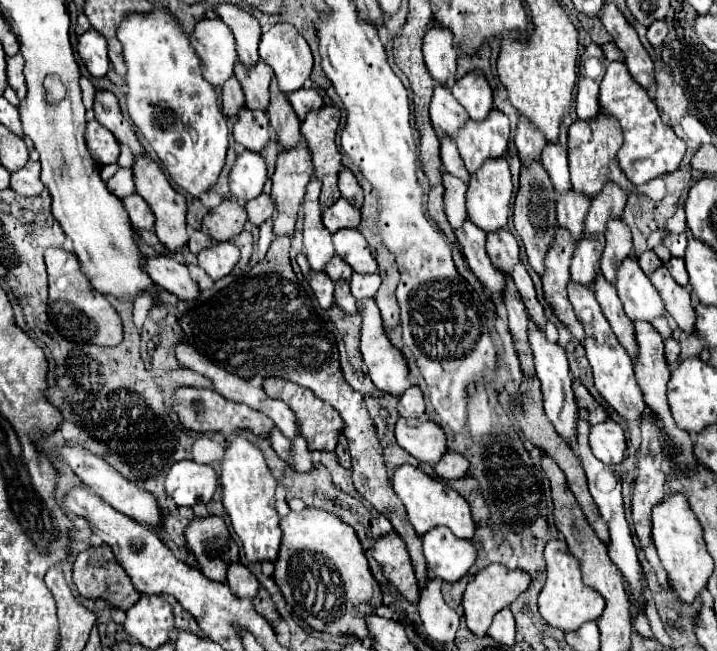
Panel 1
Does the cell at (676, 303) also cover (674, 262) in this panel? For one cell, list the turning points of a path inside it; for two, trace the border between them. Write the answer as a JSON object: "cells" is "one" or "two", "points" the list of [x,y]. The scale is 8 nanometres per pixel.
{"cells":"two","points":[[664,266],[669,270],[671,277],[673,277],[673,279],[675,279],[675,281],[679,285],[689,288]]}

